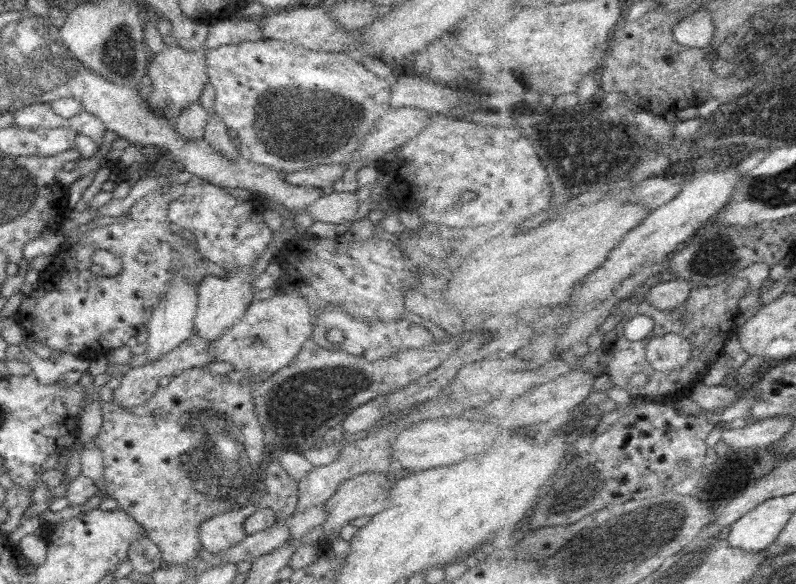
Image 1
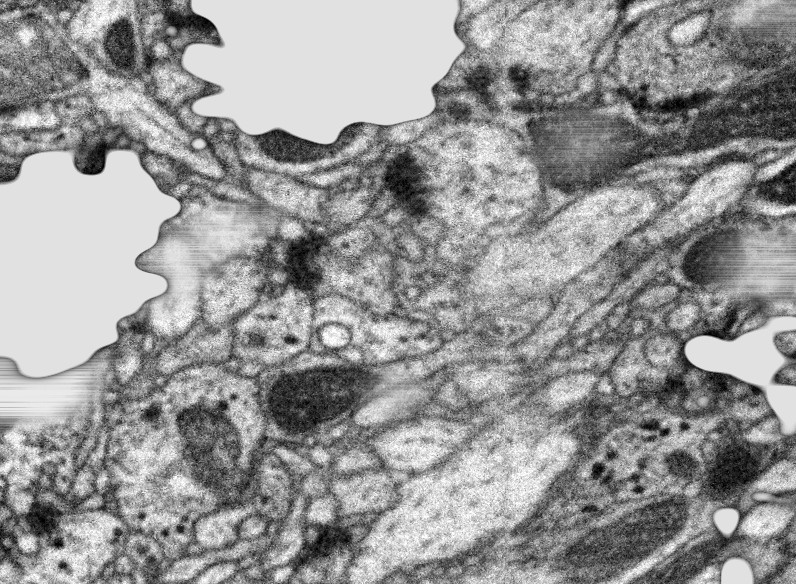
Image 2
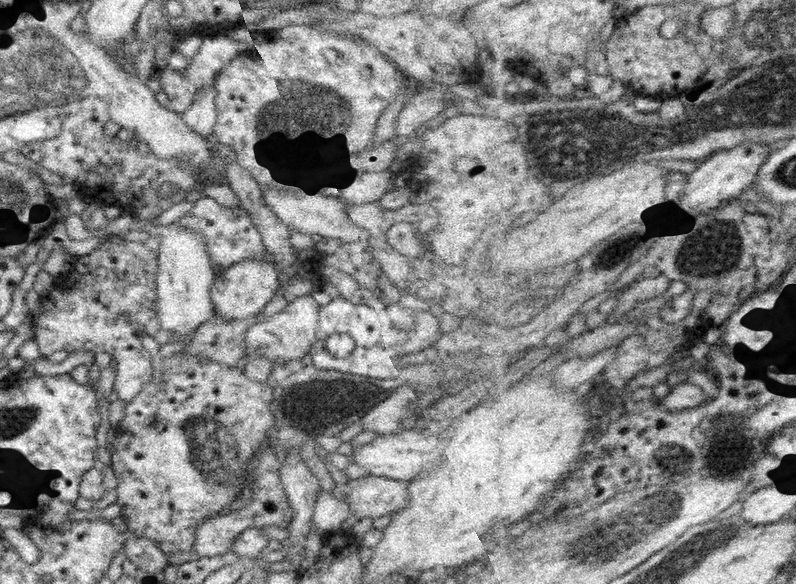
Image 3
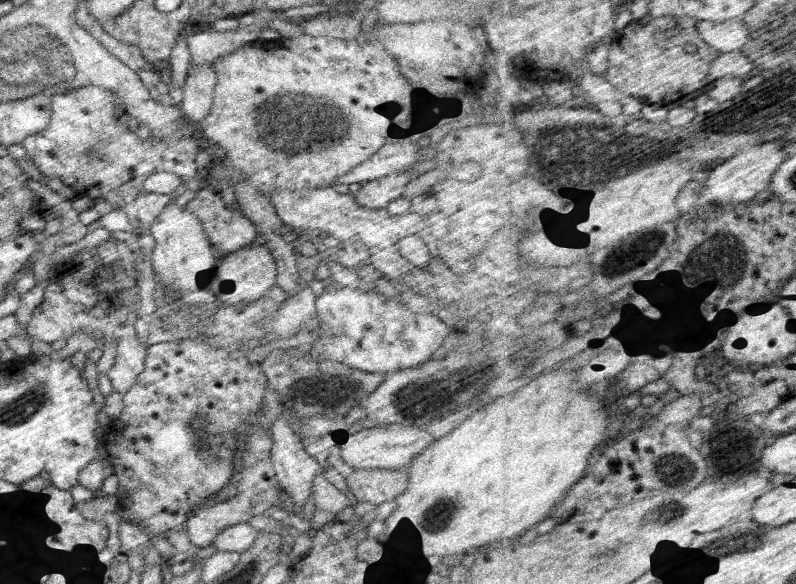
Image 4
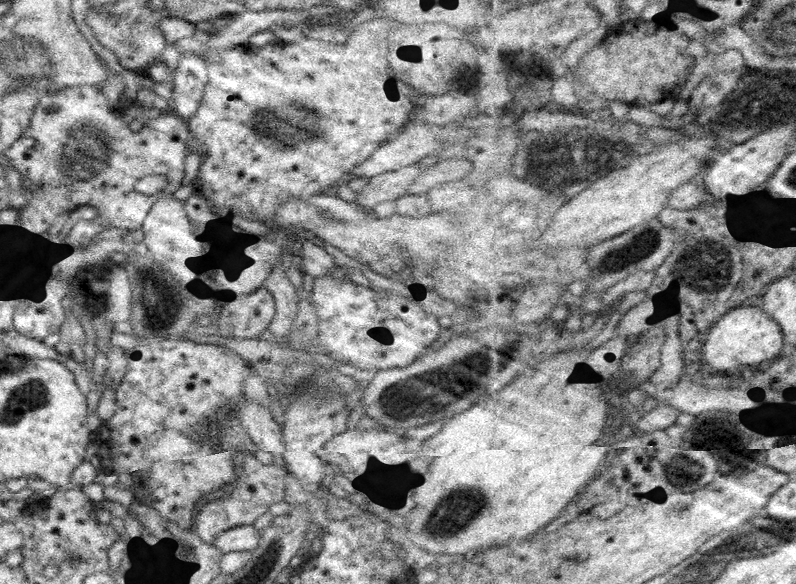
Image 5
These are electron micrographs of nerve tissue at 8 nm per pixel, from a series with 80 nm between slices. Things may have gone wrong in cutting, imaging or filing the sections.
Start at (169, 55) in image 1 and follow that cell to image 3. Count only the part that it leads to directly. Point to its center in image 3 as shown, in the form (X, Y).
(216, 51)

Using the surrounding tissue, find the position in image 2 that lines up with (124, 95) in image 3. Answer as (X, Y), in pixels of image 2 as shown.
(119, 86)

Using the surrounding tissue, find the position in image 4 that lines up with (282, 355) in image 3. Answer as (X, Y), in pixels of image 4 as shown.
(277, 346)

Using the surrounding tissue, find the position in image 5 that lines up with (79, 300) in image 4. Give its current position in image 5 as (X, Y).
(68, 301)

